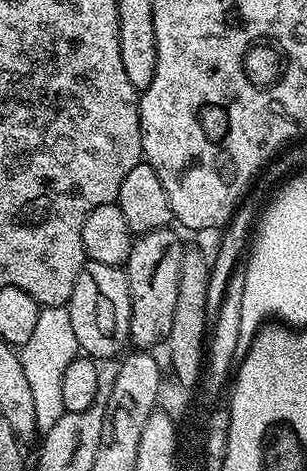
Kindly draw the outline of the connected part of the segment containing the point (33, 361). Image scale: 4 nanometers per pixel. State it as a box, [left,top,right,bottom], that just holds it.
[18,307,80,433]

